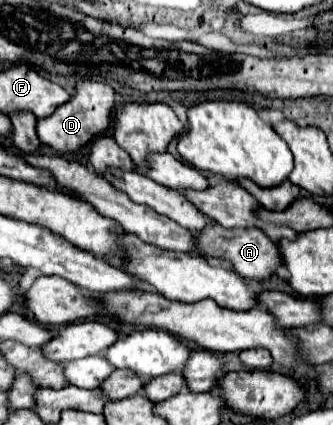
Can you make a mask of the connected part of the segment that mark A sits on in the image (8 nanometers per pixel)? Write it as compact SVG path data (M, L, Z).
M210 223L208 227L204 227L204 231L194 233L194 239L204 257L228 261L232 269L238 275L244 275L246 279L264 281L266 277L274 275L274 267L280 265L278 245L272 239L268 239L268 235L264 235L260 229L242 229L242 227L224 229L220 227L220 223Z

